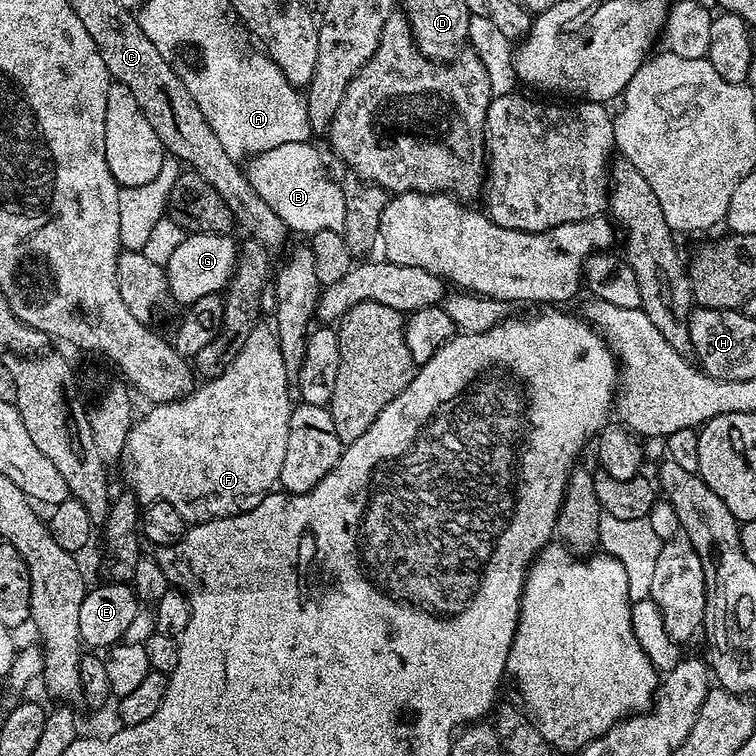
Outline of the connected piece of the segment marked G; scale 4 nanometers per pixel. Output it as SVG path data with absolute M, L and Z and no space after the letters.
M194 232L185 235L174 254L170 254L166 265L171 299L176 299L180 306L187 306L203 296L223 293L236 270L238 259L238 244L232 238L223 232Z

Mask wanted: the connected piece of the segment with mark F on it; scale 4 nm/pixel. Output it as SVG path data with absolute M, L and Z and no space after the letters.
M264 322L257 323L256 328L250 330L250 338L246 338L242 350L237 352L236 357L232 359L231 370L221 371L209 380L212 380L209 384L204 384L201 388L199 385L182 400L149 407L147 409L149 412L141 420L139 417L133 423L130 434L126 438L126 446L122 457L124 476L128 479L129 486L132 487L133 493L131 492L131 495L145 505L154 502L170 502L170 506L174 506L174 510L178 510L178 514L182 514L185 522L217 520L223 516L236 516L240 512L254 510L254 506L258 506L258 502L262 502L262 498L266 498L268 493L279 485L282 462L286 462L286 438L290 434L290 414L294 407L294 396L292 400L291 394L288 393L290 377L286 370L286 362L282 362L282 346L280 345L280 339L276 337L275 327L268 325L267 328Z

